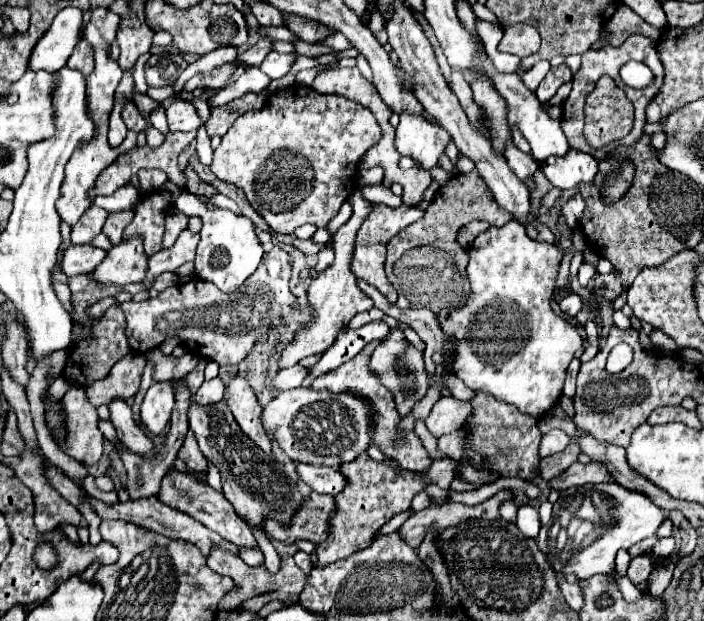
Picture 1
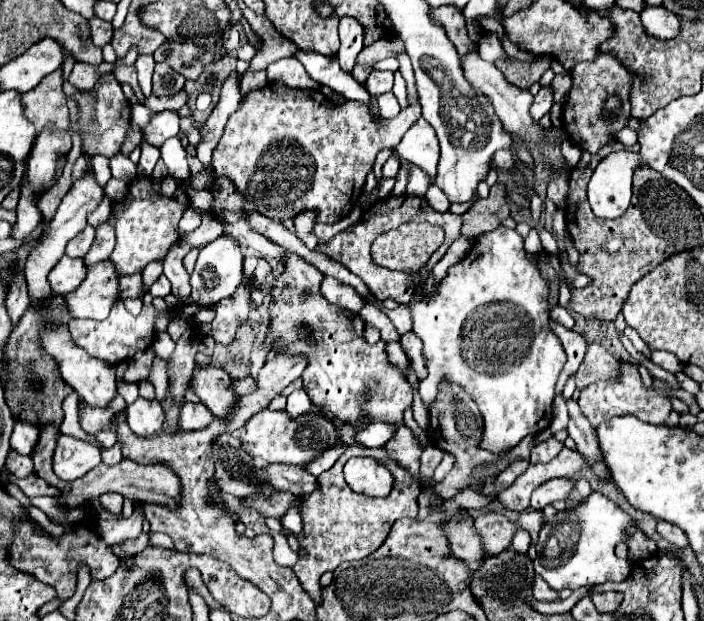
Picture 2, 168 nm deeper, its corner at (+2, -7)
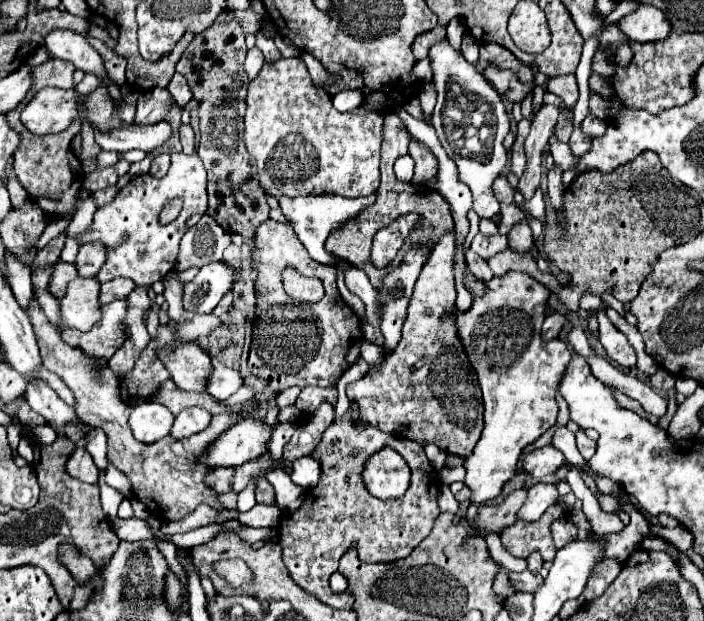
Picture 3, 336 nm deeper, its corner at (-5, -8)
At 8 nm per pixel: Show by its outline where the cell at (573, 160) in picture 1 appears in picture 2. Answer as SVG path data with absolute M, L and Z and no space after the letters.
M563 141L563 145L561 145L561 151L563 151L563 157L565 157L565 165L573 169L573 167L579 163L581 149L579 149L575 143L571 143L571 141Z

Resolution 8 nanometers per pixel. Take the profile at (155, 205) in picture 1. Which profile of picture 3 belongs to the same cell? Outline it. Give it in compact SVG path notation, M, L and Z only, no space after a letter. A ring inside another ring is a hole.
M172 152L172 166L164 178L154 178L142 174L132 178L114 198L112 204L96 210L92 226L80 238L80 242L100 240L108 246L108 260L98 272L100 282L114 280L118 276L132 278L136 286L150 286L156 280L164 280L166 274L174 270L180 238L186 234L186 220L196 212L206 212L206 172L202 160L186 156L182 152ZM182 200L182 214L170 224L160 224L160 212L166 202Z

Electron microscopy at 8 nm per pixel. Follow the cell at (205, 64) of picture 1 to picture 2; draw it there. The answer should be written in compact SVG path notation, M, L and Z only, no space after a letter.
M176 111L156 113L147 127L143 129L143 139L153 145L161 147L165 139L177 136L180 131L180 116Z

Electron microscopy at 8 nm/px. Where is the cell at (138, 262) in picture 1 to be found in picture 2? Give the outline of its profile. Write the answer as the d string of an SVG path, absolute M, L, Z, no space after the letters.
M111 261L87 267L83 283L65 297L69 315L75 319L105 319L111 311L111 305L117 301L117 279L119 275L115 275L115 267L111 267Z

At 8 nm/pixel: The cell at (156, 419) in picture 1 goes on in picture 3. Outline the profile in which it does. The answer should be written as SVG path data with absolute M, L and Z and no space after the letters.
M146 400L146 404L136 404L130 414L130 428L134 432L134 438L144 444L152 444L164 438L170 432L172 422L174 414L154 400Z

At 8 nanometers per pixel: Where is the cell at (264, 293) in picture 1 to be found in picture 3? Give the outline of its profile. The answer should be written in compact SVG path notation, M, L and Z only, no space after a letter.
M114 300L106 304L102 320L90 332L78 332L74 328L62 332L62 340L70 346L80 346L90 356L112 358L112 354L124 344L126 334L126 314L130 310L128 300Z

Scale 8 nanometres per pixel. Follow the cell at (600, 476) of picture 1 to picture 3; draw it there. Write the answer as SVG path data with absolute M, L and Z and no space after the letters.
M544 482L536 484L536 486L532 486L528 490L528 498L526 498L524 506L518 512L518 518L528 520L528 522L538 520L546 512L546 508L550 504L556 504L556 502L558 502L558 488L556 488L556 484L544 484Z

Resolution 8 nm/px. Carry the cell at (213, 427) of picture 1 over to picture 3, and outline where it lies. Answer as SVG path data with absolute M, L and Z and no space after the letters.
M216 468L206 478L206 484L212 486L216 492L224 494L224 492L232 492L232 488L230 488L232 478L234 478L234 468Z

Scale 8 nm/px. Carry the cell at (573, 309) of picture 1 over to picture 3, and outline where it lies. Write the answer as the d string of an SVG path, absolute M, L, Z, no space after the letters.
M550 312L544 320L544 326L542 326L542 340L552 340L552 338L558 338L560 332L564 330L564 326L568 324L570 320L560 314L560 312Z

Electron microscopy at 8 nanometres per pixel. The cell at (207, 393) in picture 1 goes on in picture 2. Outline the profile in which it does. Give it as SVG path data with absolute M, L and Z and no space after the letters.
M183 403L179 409L177 429L179 431L197 431L211 423L213 415L201 403Z

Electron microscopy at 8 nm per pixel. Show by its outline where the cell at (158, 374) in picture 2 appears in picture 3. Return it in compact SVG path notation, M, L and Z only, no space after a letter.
M153 303L150 307L150 313L148 315L148 320L146 321L146 328L151 337L155 338L157 335L157 327L159 326L158 320L158 310L160 307Z

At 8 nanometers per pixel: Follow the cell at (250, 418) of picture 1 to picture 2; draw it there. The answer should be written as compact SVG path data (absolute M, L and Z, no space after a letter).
M197 367L189 379L189 389L199 397L199 401L213 413L223 415L227 407L235 401L235 393L227 387L231 377L219 367Z

